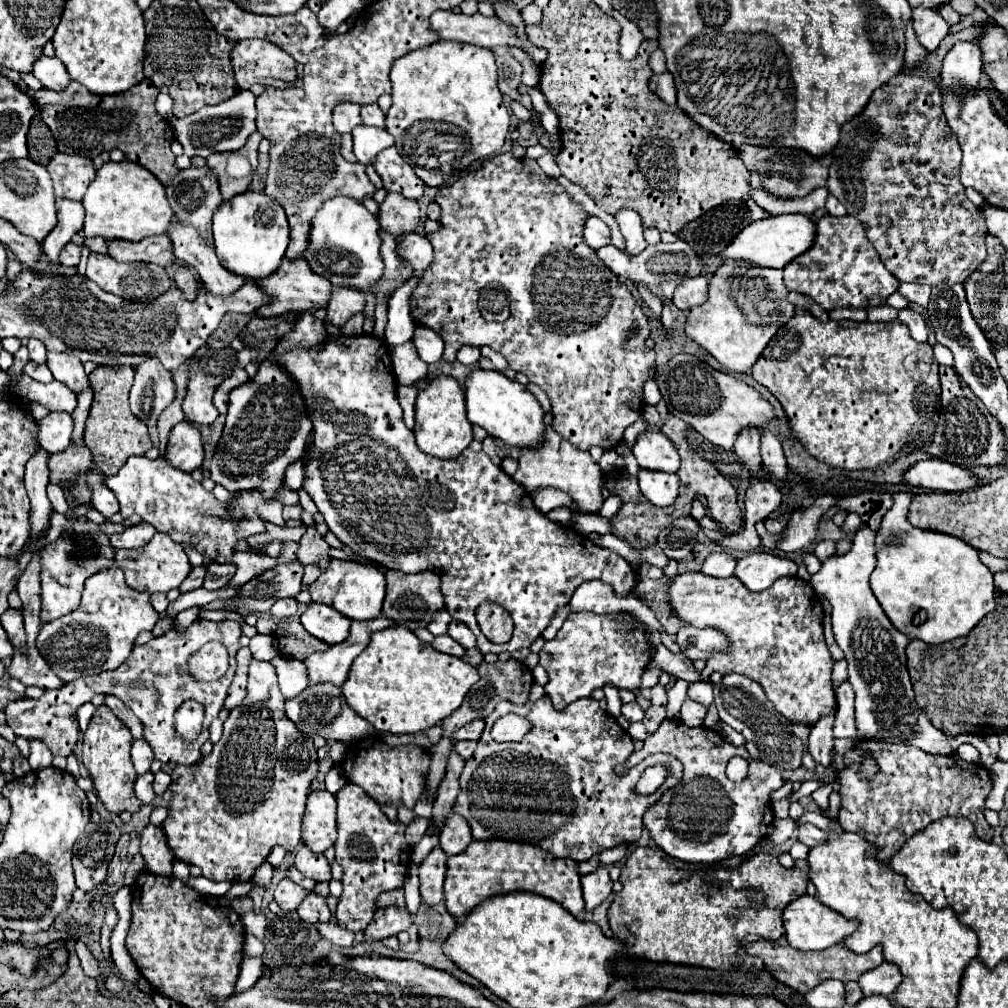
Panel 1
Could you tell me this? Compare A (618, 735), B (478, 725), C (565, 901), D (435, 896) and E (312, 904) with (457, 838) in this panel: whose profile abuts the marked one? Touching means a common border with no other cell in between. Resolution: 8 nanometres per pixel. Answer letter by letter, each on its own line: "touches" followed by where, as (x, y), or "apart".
A: touches (466, 822)
B: apart
C: touches (462, 851)
D: touches (443, 850)
E: apart

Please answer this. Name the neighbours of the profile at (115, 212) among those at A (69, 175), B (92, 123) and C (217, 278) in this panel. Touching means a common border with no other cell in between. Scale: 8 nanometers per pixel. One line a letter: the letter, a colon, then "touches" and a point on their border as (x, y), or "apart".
A: touches (88, 185)
B: touches (147, 169)
C: touches (169, 224)

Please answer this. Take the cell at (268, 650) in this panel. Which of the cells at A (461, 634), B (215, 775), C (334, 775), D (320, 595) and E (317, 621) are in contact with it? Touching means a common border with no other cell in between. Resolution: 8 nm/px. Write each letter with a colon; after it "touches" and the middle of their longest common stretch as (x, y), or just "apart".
A: apart
B: touches (261, 660)
C: apart
D: apart
E: apart

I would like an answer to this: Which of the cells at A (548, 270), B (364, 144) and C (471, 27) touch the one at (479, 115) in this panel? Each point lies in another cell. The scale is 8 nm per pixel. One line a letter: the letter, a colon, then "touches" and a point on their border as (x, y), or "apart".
A: touches (493, 154)
B: touches (390, 135)
C: touches (465, 42)

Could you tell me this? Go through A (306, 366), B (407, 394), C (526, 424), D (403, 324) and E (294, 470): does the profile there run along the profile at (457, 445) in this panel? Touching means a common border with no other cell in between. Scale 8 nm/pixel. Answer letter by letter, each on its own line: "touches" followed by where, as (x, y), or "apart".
A: touches (434, 455)
B: touches (415, 408)
C: touches (465, 407)
D: apart
E: apart

